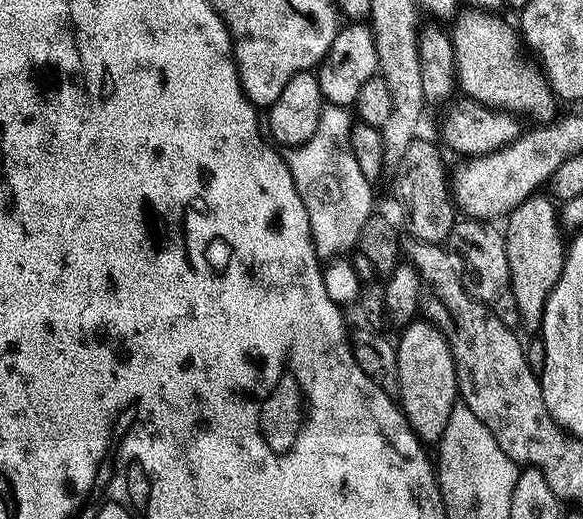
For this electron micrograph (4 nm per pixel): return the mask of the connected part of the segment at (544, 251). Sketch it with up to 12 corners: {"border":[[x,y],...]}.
{"border":[[556,203],[510,210],[509,288],[522,329],[542,327],[565,257]]}

